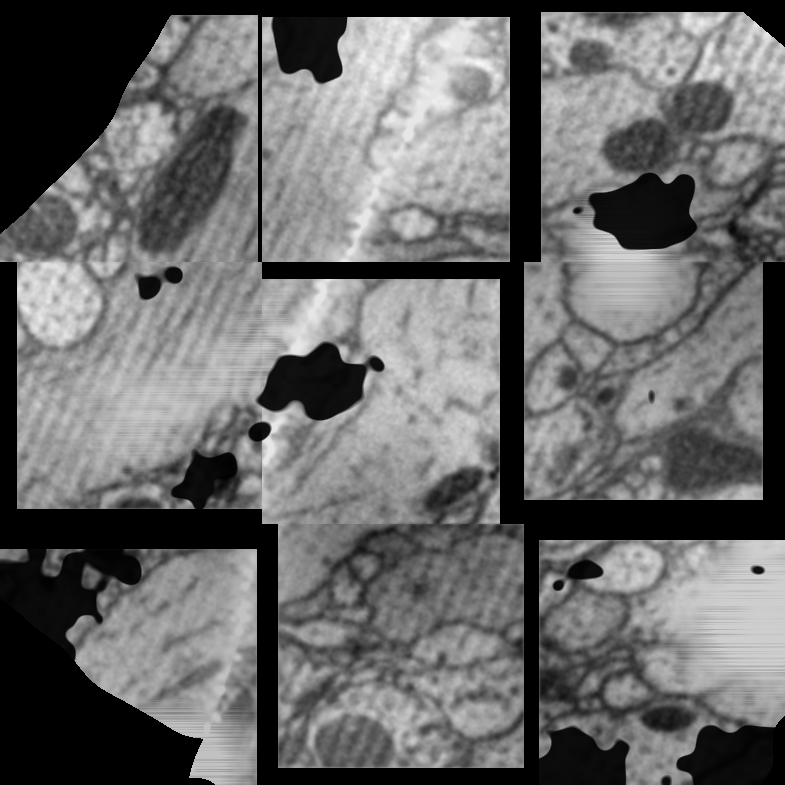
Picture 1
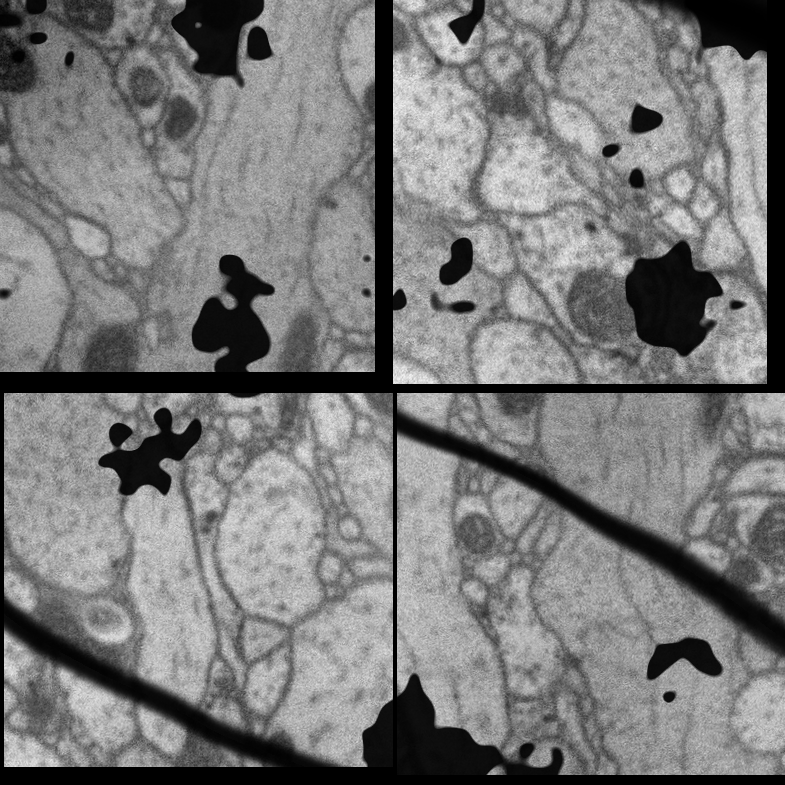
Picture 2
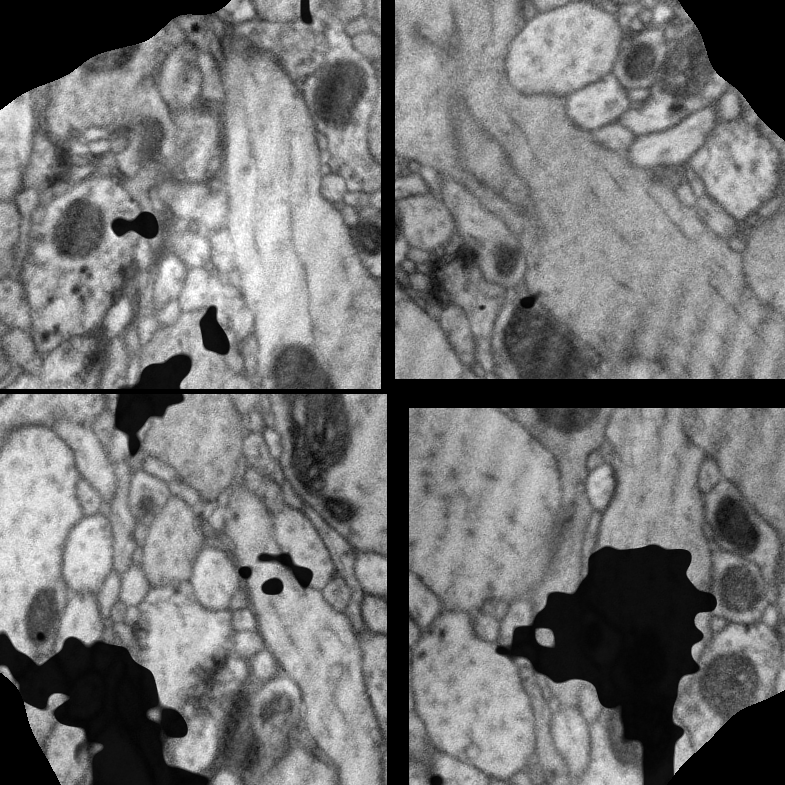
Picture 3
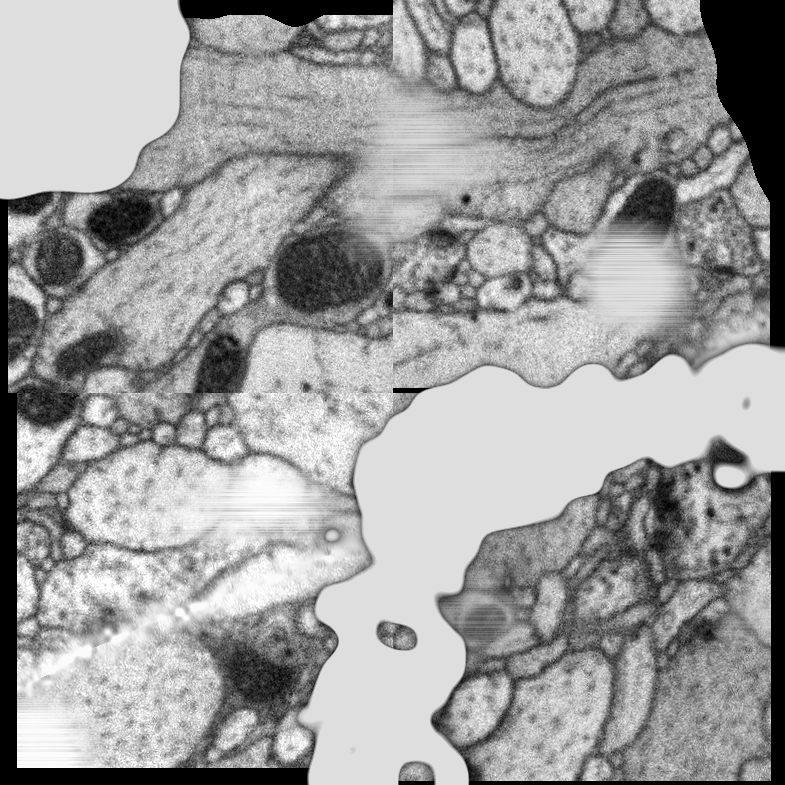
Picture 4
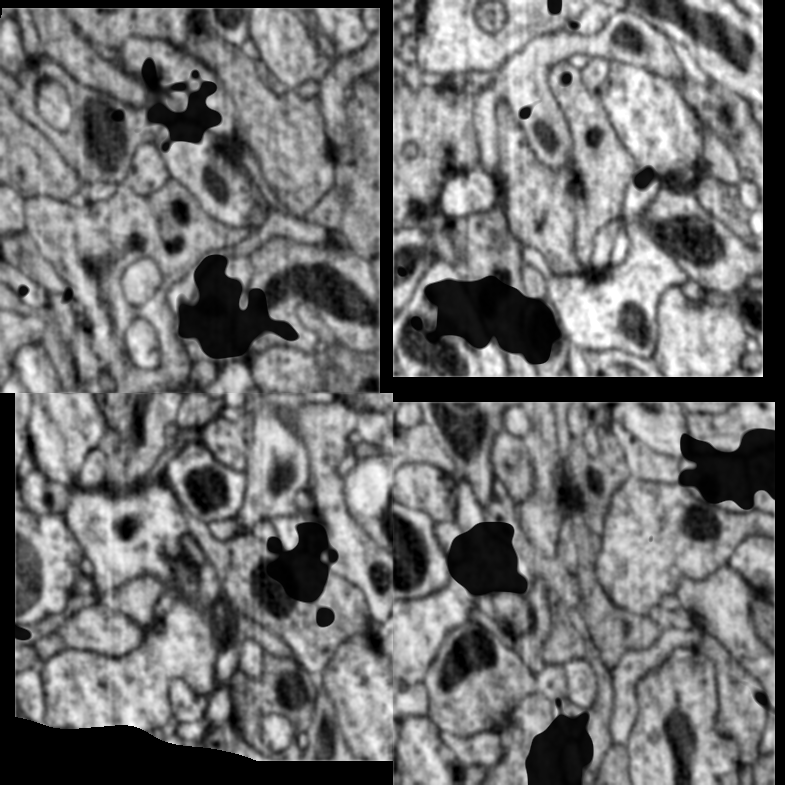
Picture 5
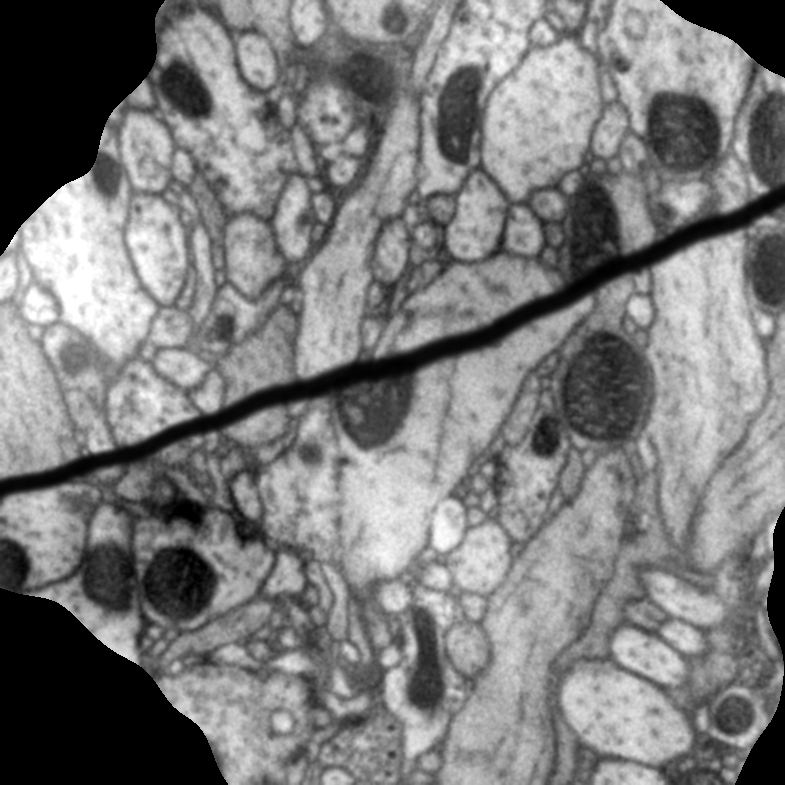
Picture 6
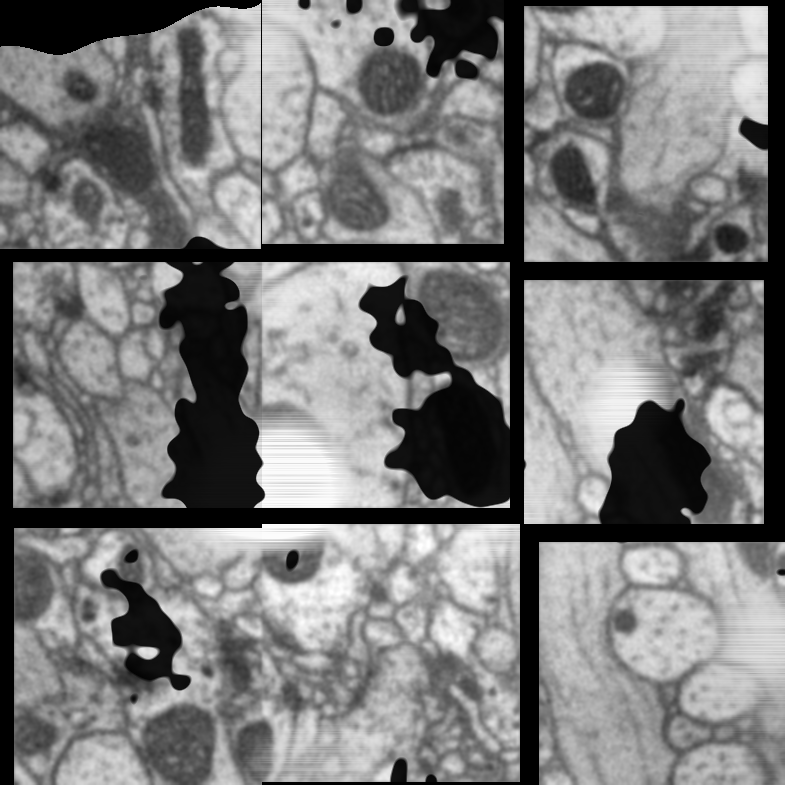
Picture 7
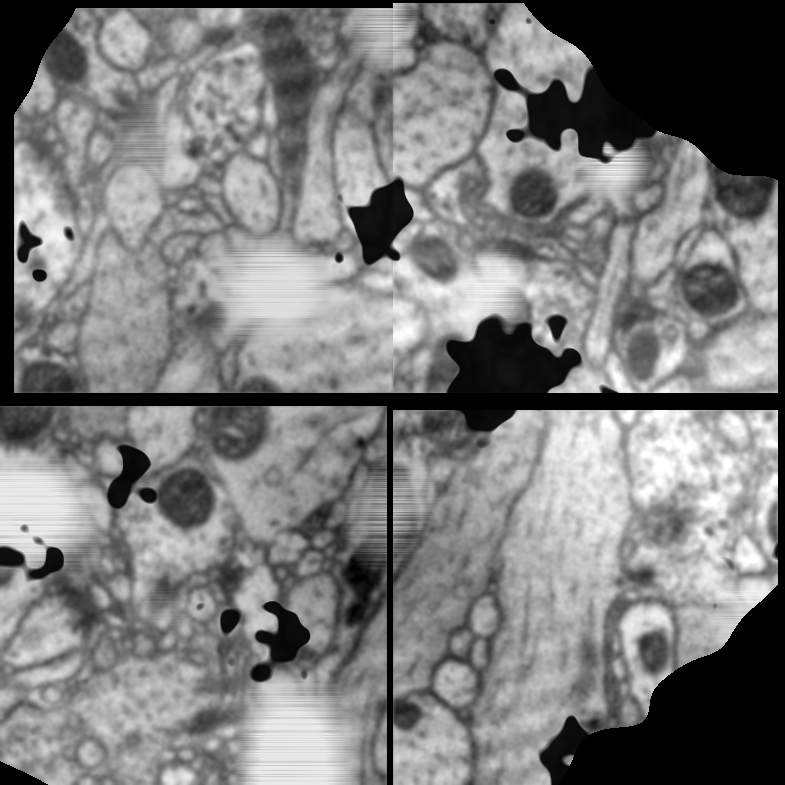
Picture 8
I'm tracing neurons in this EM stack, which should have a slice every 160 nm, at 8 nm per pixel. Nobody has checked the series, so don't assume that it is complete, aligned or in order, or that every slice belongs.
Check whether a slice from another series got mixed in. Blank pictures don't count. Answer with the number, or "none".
5

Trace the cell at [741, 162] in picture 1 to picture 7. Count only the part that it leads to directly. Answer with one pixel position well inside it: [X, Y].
[327, 117]

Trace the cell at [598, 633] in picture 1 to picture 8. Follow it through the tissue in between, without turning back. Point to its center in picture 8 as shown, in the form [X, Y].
[133, 202]

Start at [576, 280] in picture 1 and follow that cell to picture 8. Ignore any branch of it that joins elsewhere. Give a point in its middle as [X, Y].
[424, 119]

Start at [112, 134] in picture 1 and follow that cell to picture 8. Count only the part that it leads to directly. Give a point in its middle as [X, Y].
[646, 629]

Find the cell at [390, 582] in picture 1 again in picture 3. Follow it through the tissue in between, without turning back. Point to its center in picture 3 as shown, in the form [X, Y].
[196, 429]

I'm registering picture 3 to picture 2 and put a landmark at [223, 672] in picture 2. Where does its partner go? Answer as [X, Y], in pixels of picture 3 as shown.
[341, 601]

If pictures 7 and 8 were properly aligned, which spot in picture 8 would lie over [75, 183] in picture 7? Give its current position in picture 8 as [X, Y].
[233, 70]

